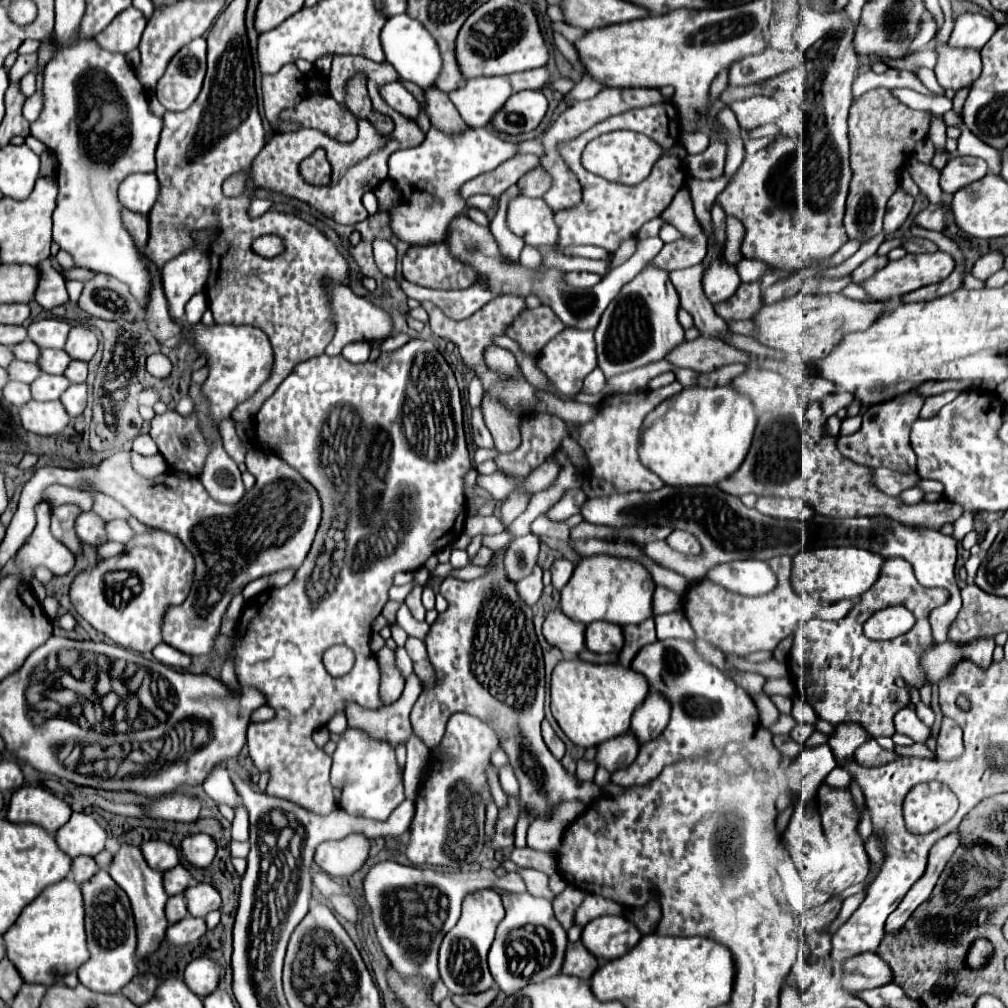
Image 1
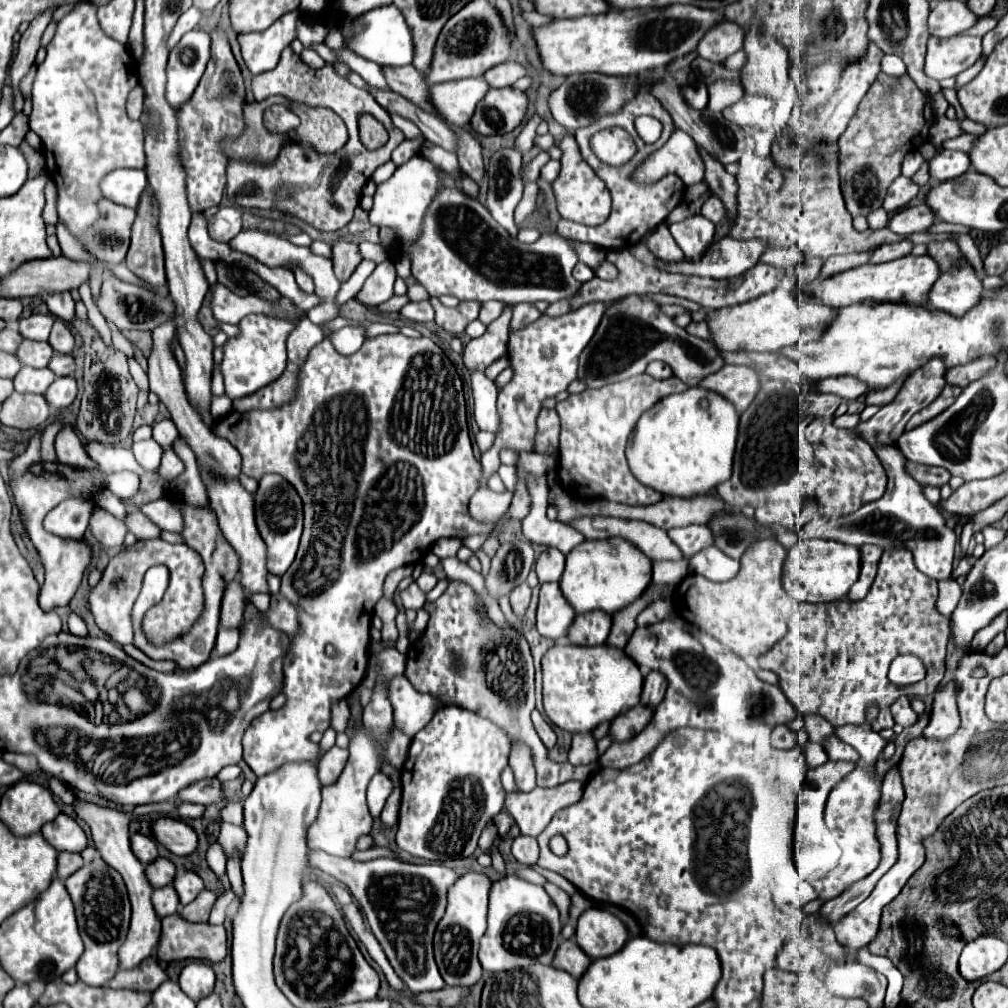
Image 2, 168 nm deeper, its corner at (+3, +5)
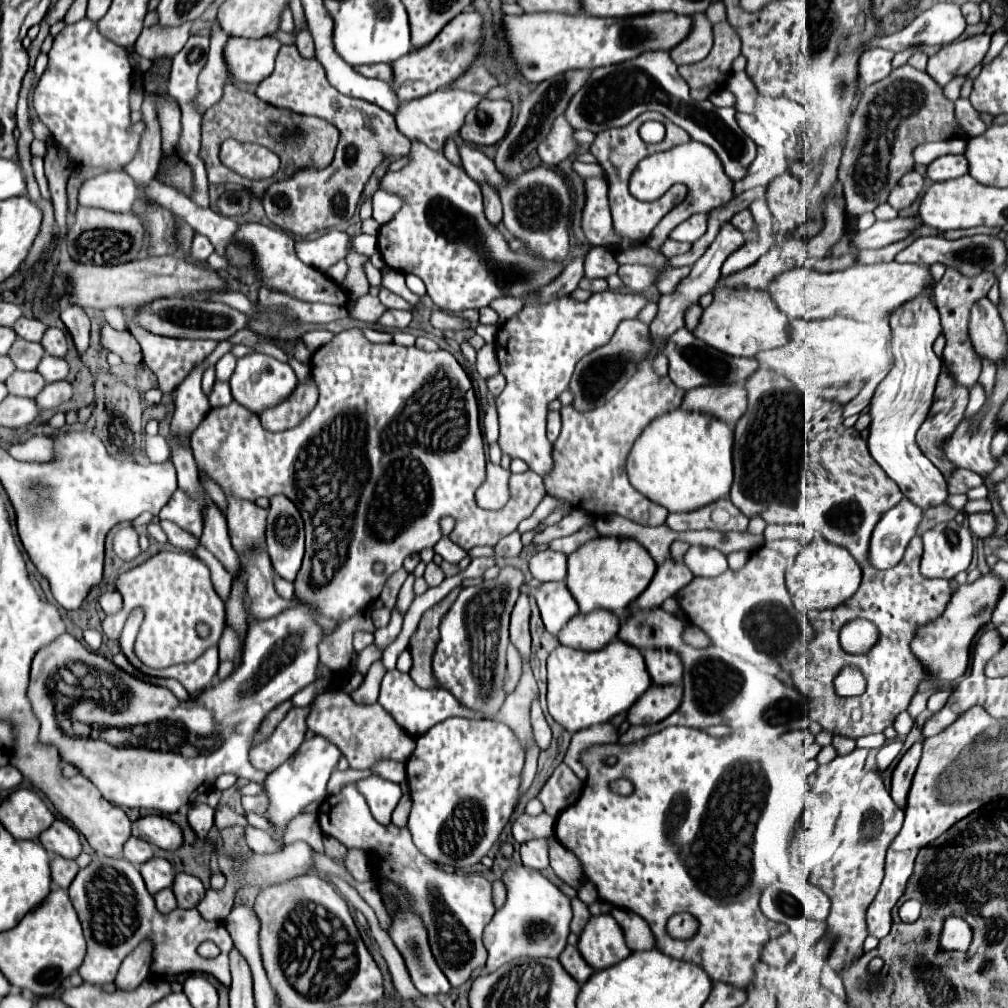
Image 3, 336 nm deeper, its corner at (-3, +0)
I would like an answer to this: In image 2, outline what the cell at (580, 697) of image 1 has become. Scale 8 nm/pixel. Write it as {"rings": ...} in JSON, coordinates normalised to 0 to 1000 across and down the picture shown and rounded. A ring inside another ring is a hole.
{"rings":[[[551,638],[539,650],[539,699],[543,711],[564,727],[588,725],[598,715],[608,715],[618,705],[634,699],[638,670],[618,644],[606,640],[574,642]]]}

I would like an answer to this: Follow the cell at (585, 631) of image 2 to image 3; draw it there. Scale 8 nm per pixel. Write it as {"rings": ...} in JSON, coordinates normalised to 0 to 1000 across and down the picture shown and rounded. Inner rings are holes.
{"rings":[[[608,607],[572,609],[557,627],[555,637],[570,645],[596,645],[612,633],[616,615]]]}

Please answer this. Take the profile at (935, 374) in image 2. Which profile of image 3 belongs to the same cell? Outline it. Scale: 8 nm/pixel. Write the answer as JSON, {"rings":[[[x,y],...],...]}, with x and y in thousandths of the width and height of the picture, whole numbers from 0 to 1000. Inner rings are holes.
{"rings":[[[939,266],[936,276],[928,282],[926,294],[928,294],[928,302],[930,308],[934,312],[934,321],[936,321],[936,331],[939,335],[939,343],[936,347],[936,361],[941,367],[941,373],[947,375],[947,379],[951,383],[959,383],[963,385],[973,369],[973,361],[965,349],[965,341],[961,337],[959,331],[959,317],[961,317],[961,306],[975,294],[979,294],[983,282],[985,282],[987,274],[983,270],[971,270],[971,274],[951,274],[951,270],[947,270],[947,266]]]}

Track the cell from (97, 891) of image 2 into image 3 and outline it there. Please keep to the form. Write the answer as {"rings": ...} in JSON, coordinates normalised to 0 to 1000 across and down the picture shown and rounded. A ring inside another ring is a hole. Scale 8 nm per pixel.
{"rings":[[[94,849],[92,855],[78,863],[68,879],[68,891],[78,907],[82,927],[86,933],[86,948],[78,960],[78,966],[88,976],[108,976],[114,972],[122,950],[142,933],[150,931],[154,937],[149,965],[161,969],[174,968],[180,964],[203,964],[213,968],[219,976],[229,976],[227,944],[231,933],[221,915],[207,915],[197,909],[195,903],[174,901],[166,909],[154,901],[152,889],[146,885],[138,863],[122,853],[108,849]],[[203,933],[211,933],[219,946],[211,952],[195,948],[195,938]]]}

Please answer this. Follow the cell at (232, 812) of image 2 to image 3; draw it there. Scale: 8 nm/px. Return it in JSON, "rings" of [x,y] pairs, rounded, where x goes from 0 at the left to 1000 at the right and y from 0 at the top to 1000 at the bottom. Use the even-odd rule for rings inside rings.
{"rings":[[[243,819],[241,823],[243,823],[245,839],[251,841],[253,845],[275,845],[275,843],[279,843],[277,837],[273,837],[265,825],[255,823],[255,821],[251,821],[251,819]]]}

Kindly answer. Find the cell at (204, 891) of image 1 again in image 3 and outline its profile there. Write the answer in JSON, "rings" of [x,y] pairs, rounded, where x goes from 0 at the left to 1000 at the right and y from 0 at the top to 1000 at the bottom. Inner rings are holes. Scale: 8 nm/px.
{"rings":[[[176,867],[172,885],[176,889],[178,901],[193,901],[199,895],[199,891],[203,889],[203,881],[201,881],[199,873],[189,867]]]}

